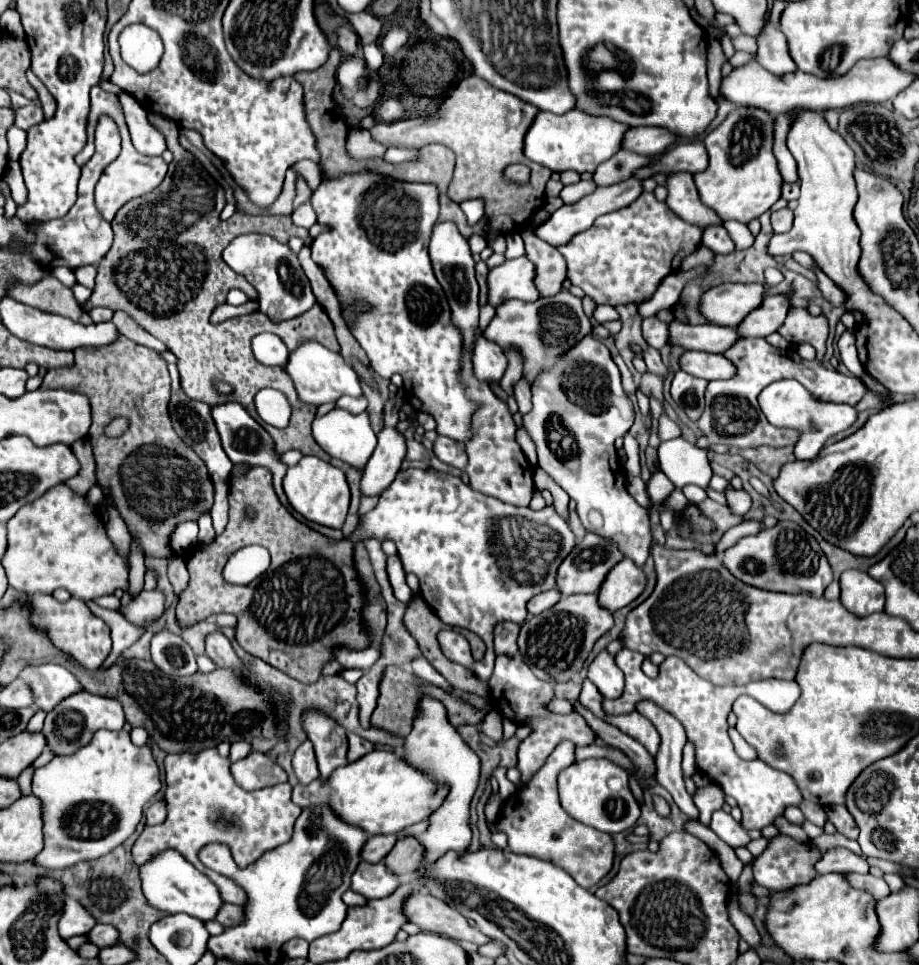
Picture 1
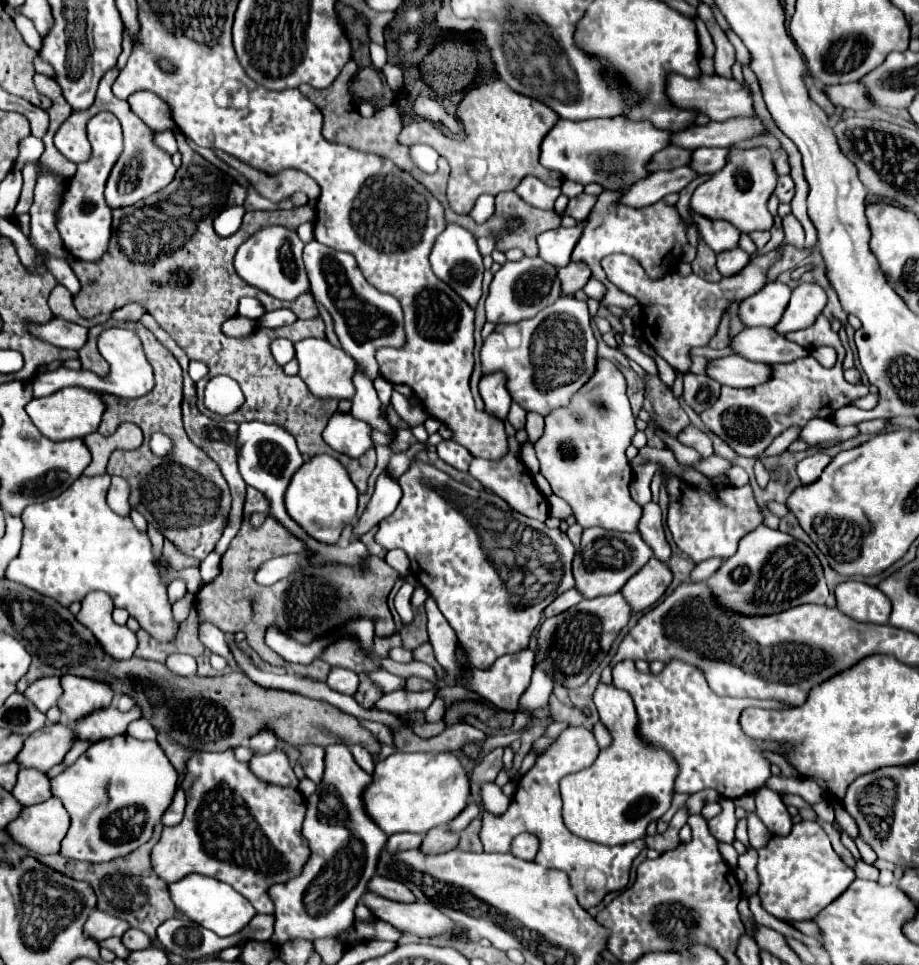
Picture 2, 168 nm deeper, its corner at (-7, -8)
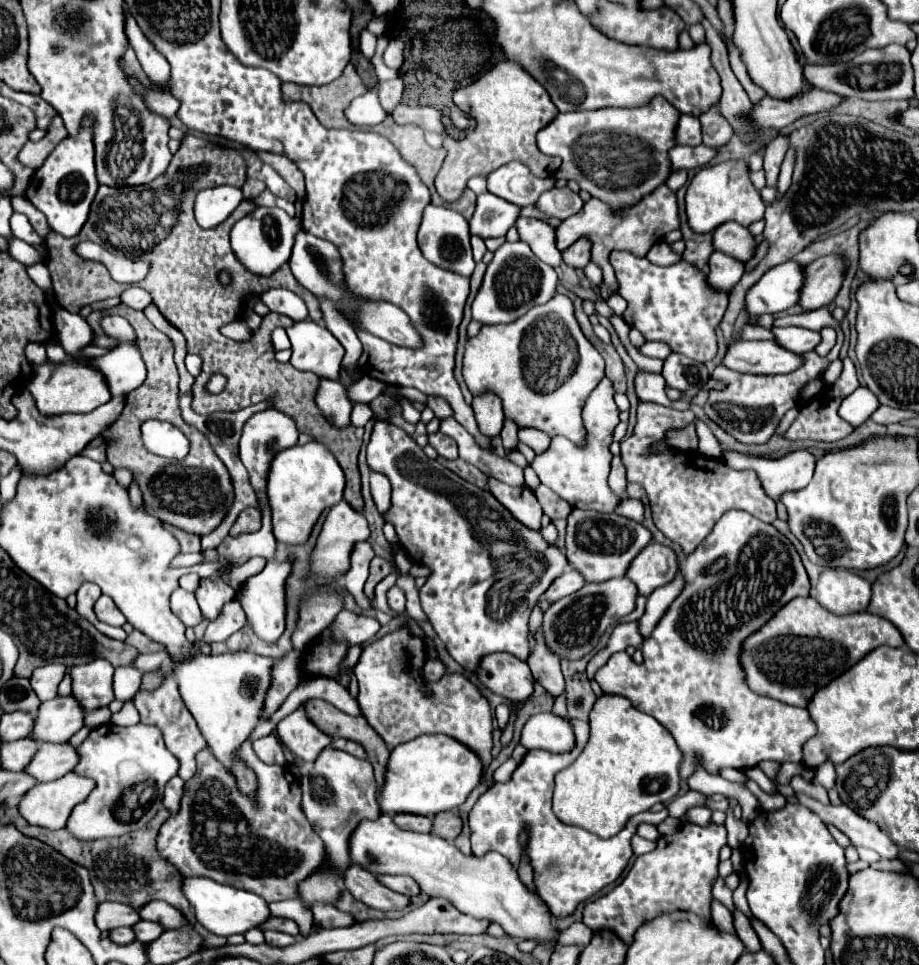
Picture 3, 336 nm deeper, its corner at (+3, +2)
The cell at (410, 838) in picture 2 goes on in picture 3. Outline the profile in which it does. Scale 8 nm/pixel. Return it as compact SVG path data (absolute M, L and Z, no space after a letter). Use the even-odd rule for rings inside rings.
M396 814L394 824L402 830L412 830L412 832L430 832L432 828L430 816L416 816L416 814Z

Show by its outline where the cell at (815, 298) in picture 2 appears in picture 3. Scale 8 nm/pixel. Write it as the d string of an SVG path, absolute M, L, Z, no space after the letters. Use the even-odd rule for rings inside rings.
M824 256L804 266L804 284L798 296L798 306L804 310L828 306L840 290L844 268L844 260L836 256Z

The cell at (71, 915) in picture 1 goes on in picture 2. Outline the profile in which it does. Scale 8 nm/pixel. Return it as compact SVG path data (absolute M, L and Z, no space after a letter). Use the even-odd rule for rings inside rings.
M94 910L84 926L86 926L88 936L92 936L96 940L106 940L110 936L120 938L130 928L130 924L126 920L112 916L112 914L106 914L106 912L100 912L100 910Z

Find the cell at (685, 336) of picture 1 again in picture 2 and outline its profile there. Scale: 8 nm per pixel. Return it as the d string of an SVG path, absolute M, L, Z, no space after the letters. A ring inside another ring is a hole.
M746 328L742 334L732 338L730 344L736 354L748 356L750 360L764 360L766 364L782 364L806 358L808 348L786 340L774 328Z

